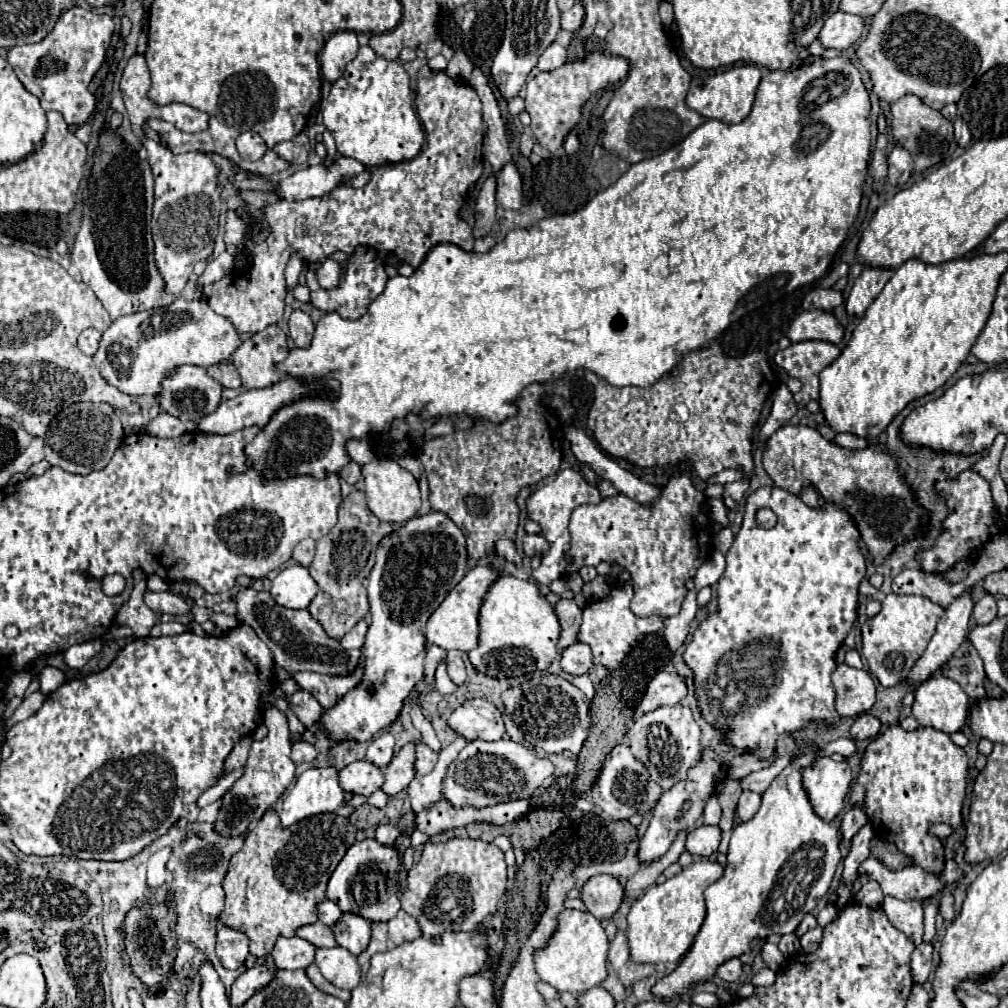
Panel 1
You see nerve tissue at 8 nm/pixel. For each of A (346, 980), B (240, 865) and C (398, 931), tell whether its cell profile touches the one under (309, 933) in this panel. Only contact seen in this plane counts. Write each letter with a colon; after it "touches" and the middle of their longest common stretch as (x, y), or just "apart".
A: touches (326, 947)
B: touches (305, 924)
C: apart

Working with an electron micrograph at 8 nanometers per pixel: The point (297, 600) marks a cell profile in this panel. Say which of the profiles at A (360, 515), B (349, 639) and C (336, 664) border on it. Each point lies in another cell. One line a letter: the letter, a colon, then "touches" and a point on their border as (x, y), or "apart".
A: touches (317, 586)
B: apart
C: touches (284, 606)

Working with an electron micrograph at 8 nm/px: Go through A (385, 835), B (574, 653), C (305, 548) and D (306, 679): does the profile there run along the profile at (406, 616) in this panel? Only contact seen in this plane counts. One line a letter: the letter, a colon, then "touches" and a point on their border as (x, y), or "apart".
A: apart
B: apart
C: apart
D: touches (351, 689)

